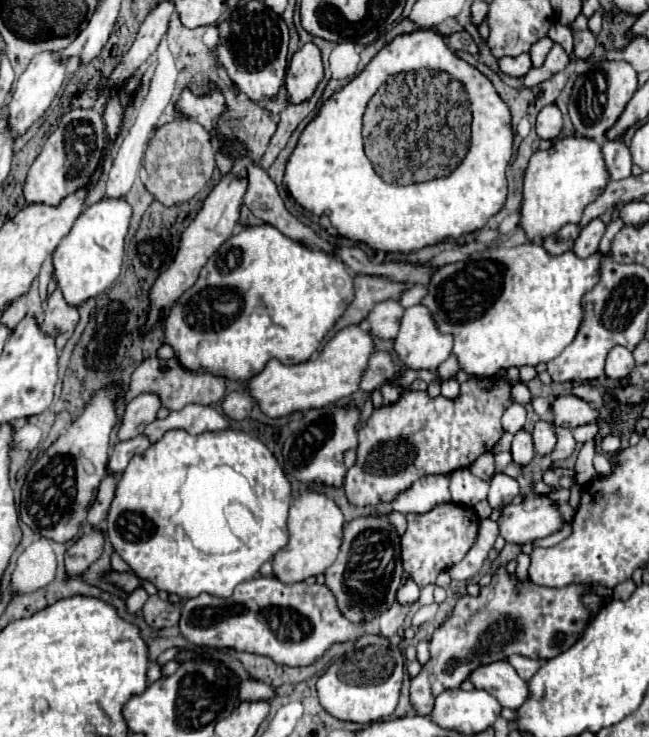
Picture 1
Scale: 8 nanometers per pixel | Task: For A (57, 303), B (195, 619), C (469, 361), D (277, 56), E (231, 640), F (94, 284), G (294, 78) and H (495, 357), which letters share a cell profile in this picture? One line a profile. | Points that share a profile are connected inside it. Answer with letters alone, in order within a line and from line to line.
A
B E
C H
D
F
G

